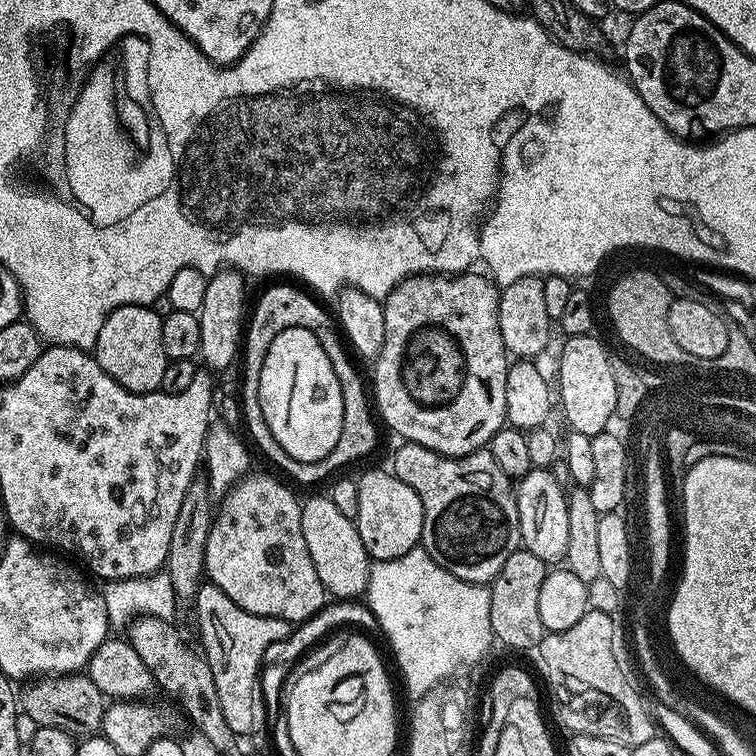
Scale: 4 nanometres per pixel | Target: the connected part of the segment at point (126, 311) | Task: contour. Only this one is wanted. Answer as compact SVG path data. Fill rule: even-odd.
M142 304L115 308L98 330L94 355L98 366L131 392L154 392L159 389L162 374L168 365L166 350L162 350L162 319L154 310Z

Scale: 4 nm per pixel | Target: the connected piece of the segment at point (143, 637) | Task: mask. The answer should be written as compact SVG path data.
M138 616L127 625L126 639L138 652L146 669L155 680L155 687L161 688L168 696L176 699L176 704L188 715L195 731L206 738L220 754L232 752L238 744L238 737L226 726L222 718L222 706L218 703L218 692L214 690L214 676L199 651L191 652L172 620L163 620L157 616Z

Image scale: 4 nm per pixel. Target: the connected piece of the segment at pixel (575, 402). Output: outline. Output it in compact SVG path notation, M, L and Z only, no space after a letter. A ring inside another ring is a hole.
M596 334L565 339L561 352L560 384L567 427L578 434L597 436L604 430L609 417L616 412L618 395L610 368L609 349L604 349L603 342Z

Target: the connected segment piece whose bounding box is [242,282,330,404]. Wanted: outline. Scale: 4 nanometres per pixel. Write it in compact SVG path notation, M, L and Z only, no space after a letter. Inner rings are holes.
M292 282L276 284L268 288L256 300L256 309L251 309L246 320L246 327L242 333L242 372L248 376L248 404L257 404L260 401L258 386L262 374L262 362L266 358L266 350L270 350L270 342L282 334L282 330L291 328L316 329L318 326L329 323L330 312L319 304L315 295L309 294L303 287Z

